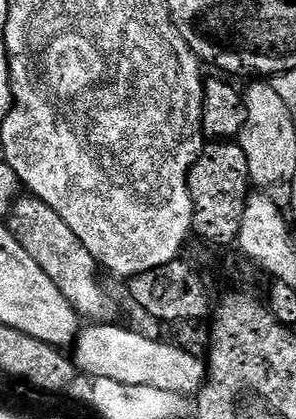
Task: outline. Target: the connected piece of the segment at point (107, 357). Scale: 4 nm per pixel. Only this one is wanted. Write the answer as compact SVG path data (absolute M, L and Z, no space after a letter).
M89 323L78 332L71 346L71 357L82 374L90 373L93 379L115 379L115 383L159 387L159 391L182 395L200 393L207 376L207 365L202 358L200 361L195 354L177 345L168 345L165 339L148 337L122 325Z

